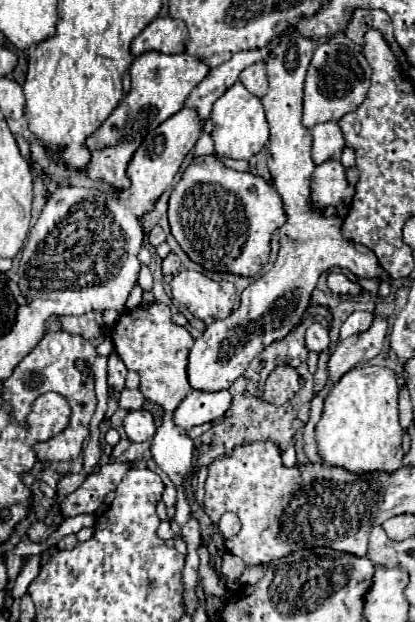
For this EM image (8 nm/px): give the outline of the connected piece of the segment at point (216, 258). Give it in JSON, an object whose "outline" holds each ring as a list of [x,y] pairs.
{"outline":[[[216,155],[194,159],[176,183],[168,221],[184,253],[200,267],[216,273],[254,277],[270,255],[270,237],[284,223],[276,189],[262,177],[224,167]]]}

